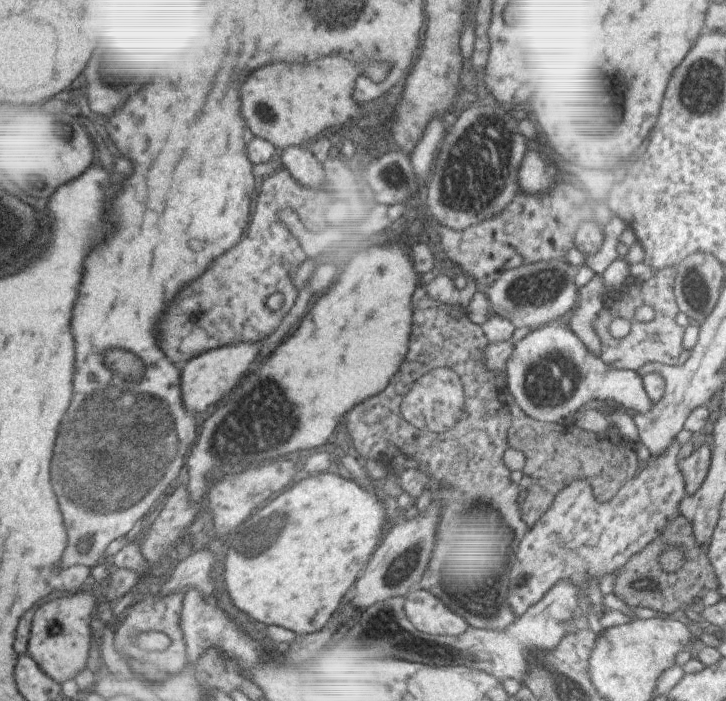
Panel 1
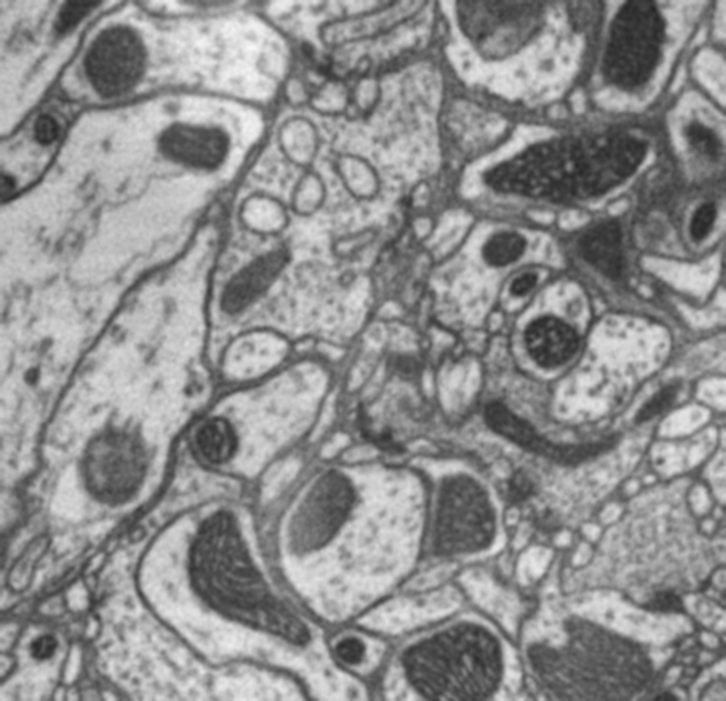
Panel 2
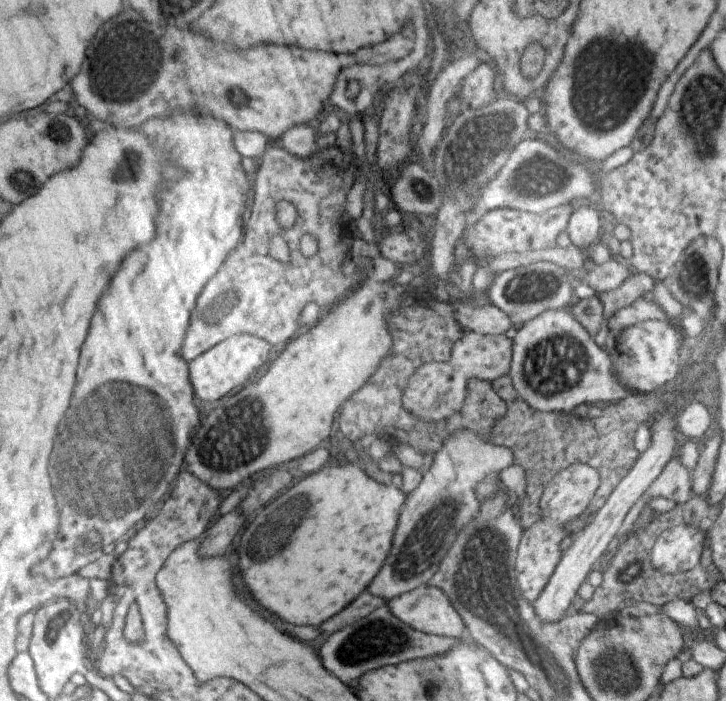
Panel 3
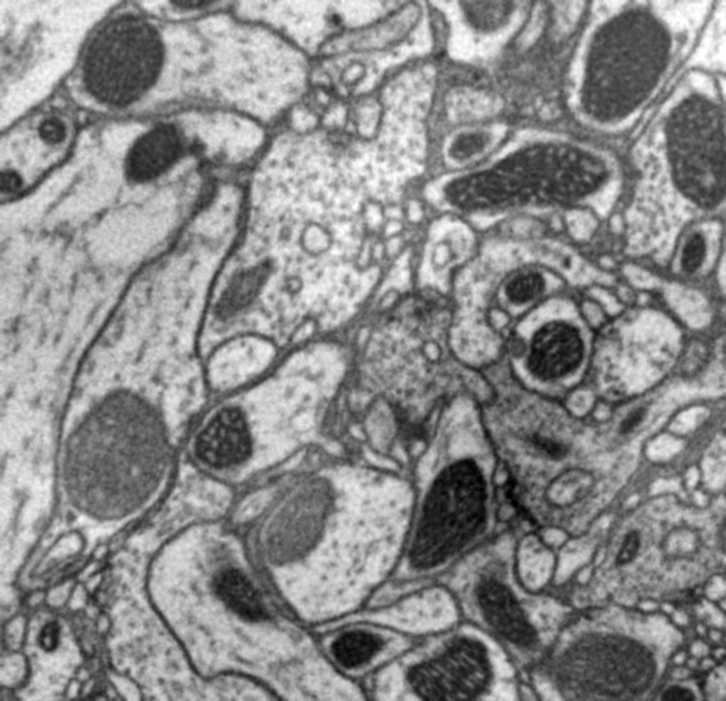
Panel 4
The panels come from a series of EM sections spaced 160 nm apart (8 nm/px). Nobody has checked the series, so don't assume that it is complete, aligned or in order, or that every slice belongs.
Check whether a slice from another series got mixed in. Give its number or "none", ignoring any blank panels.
none

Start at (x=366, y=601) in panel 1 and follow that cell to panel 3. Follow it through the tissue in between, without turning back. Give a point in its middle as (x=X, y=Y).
(x=445, y=501)

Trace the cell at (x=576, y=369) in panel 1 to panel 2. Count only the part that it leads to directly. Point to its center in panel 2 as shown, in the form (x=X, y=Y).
(x=546, y=338)

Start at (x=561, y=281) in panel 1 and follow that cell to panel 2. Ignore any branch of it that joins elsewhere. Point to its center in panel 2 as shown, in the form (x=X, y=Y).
(x=521, y=286)

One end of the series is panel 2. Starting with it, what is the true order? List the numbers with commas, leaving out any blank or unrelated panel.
2, 4, 3, 1

